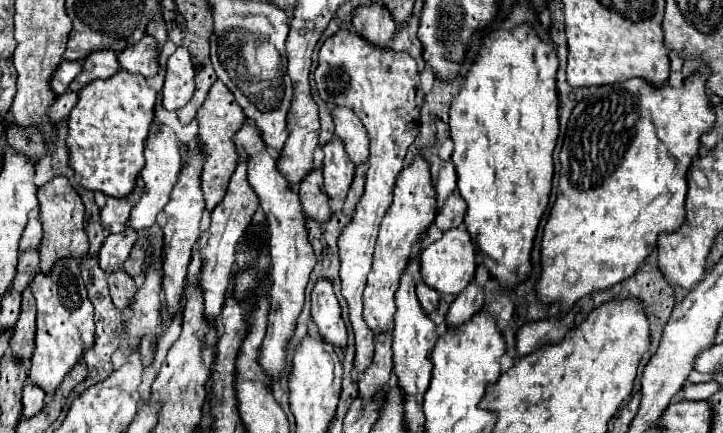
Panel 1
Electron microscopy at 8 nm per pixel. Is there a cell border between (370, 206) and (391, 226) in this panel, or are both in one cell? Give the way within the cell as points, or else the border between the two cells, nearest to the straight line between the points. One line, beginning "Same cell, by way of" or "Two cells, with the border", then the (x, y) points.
Two cells, with the border (368, 276), (372, 268), (372, 259), (381, 222), (387, 210), (389, 210), (389, 206), (392, 204), (397, 176), (399, 176), (404, 168)

